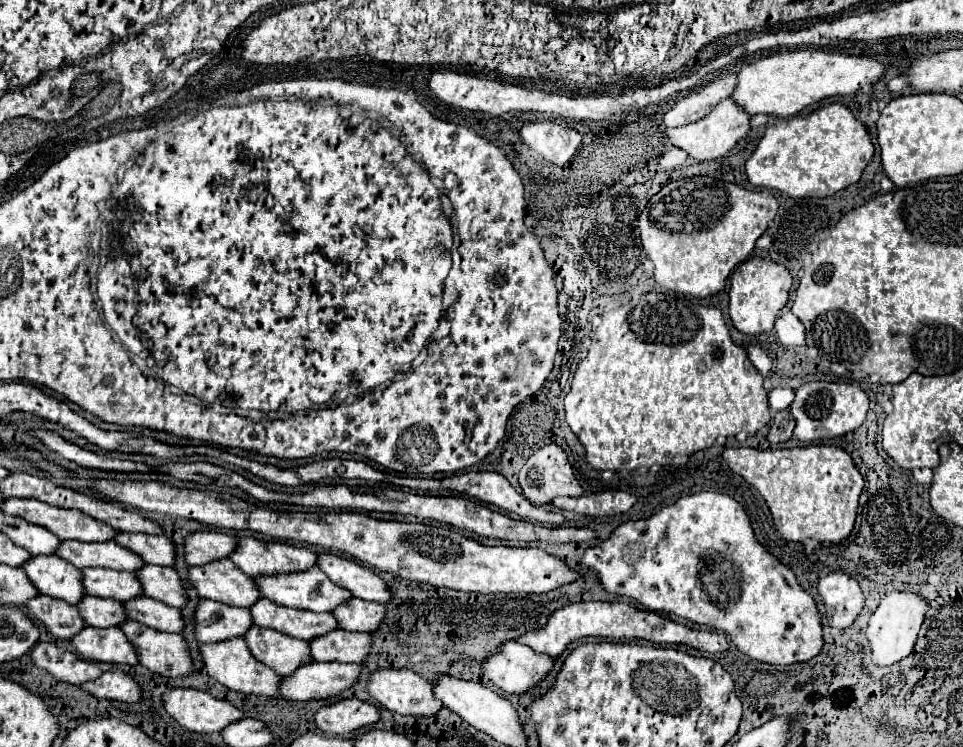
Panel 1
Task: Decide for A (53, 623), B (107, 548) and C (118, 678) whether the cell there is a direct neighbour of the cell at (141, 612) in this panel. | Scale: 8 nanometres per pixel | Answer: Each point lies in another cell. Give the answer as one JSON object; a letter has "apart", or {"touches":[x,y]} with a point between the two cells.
{"A":"apart","B":"apart","C":"apart"}

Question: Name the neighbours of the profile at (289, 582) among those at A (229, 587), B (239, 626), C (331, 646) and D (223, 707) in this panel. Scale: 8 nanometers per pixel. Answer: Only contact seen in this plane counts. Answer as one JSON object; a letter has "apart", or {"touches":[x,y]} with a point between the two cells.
{"A":{"touches":[258,588]},"B":"apart","C":"apart","D":"apart"}

